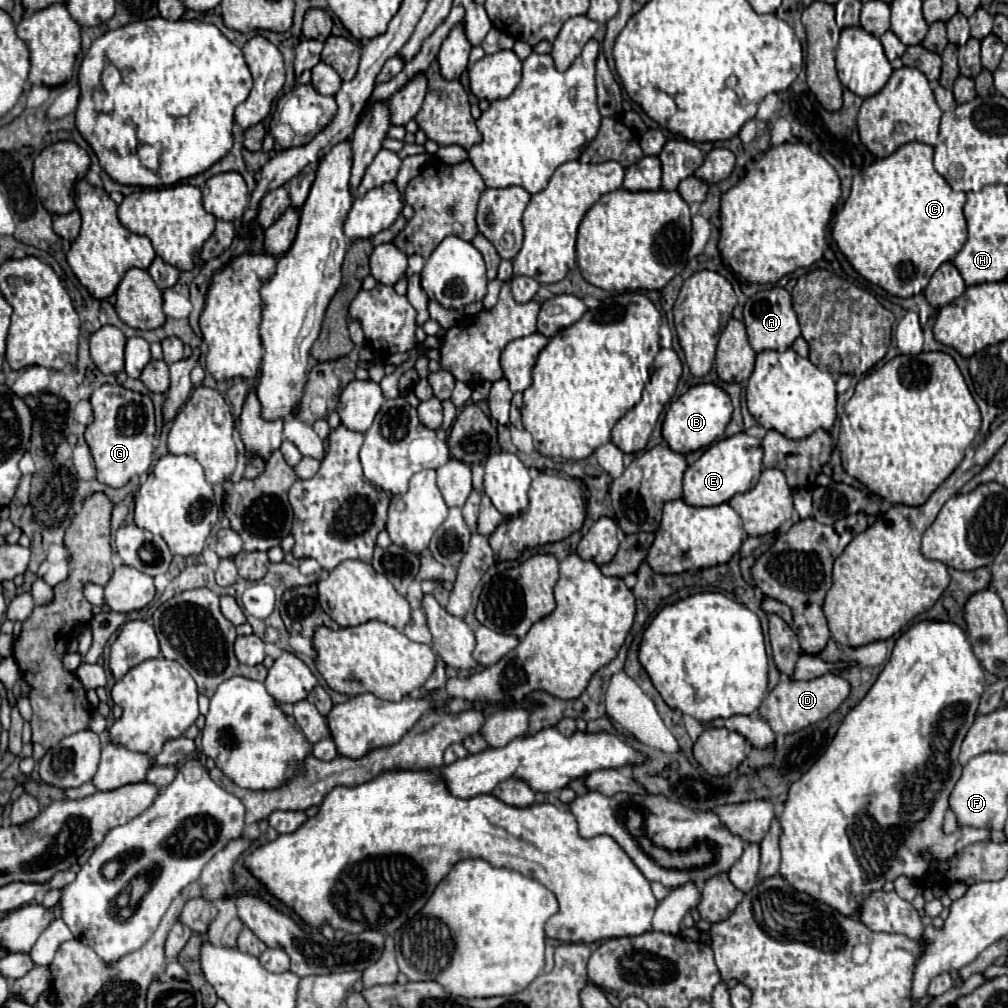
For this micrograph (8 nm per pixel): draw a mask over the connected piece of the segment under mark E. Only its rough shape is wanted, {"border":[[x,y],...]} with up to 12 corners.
{"border":[[761,440],[711,444],[685,470],[683,500],[717,506],[757,484]]}

